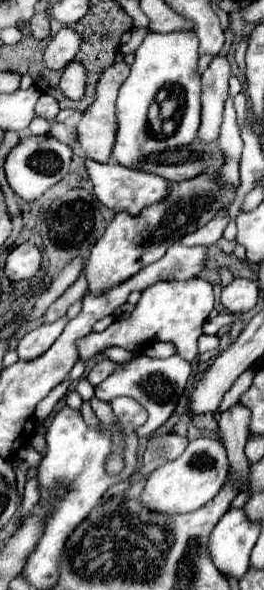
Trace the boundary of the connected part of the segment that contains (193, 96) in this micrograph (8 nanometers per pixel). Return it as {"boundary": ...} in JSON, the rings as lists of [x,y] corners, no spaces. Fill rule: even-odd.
{"boundary":[[[180,30],[180,32],[168,32],[168,34],[156,34],[150,32],[140,48],[136,50],[136,60],[132,64],[130,76],[120,86],[118,92],[118,134],[116,144],[112,150],[112,158],[126,166],[136,168],[148,158],[150,154],[180,148],[190,144],[200,126],[200,108],[202,108],[202,80],[198,74],[198,36],[192,30]],[[160,90],[170,92],[170,96],[176,96],[180,102],[182,116],[176,124],[176,130],[172,136],[156,138],[148,130],[148,108],[152,102],[156,102],[156,96]]]}

